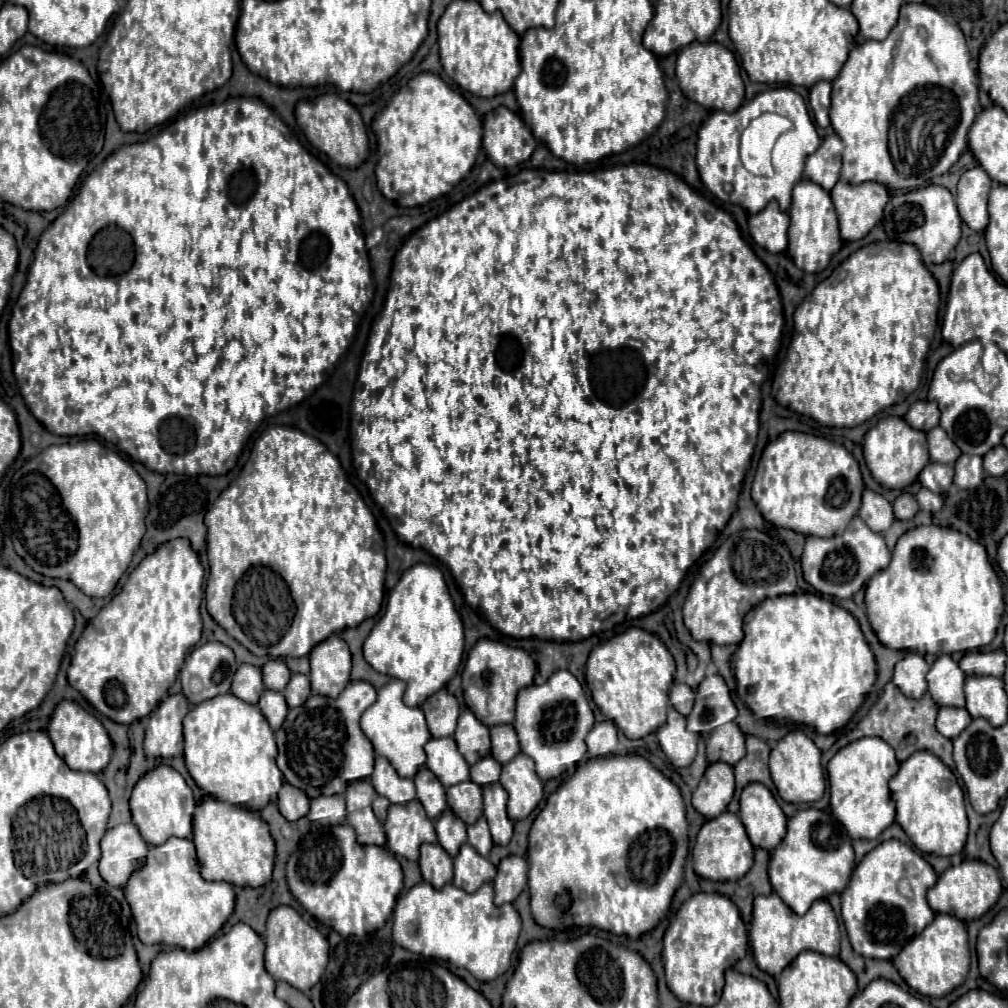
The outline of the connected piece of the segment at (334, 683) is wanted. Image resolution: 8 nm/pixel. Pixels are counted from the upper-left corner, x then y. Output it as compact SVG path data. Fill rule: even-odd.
M340 635L318 643L310 653L312 693L338 697L350 681L350 649Z

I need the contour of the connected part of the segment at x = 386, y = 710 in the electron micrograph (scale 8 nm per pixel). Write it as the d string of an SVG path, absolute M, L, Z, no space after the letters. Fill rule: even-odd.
M390 679L382 689L378 689L378 699L370 705L360 719L362 733L372 741L374 753L386 757L400 777L412 779L426 763L424 745L430 741L430 731L420 707L406 707L402 703L406 683L400 679Z

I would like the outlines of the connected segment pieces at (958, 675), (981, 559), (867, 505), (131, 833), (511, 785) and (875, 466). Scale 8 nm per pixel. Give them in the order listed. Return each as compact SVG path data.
M940 655L926 675L928 691L938 707L964 707L964 671L950 655Z
M922 525L906 531L892 553L890 565L874 575L866 585L866 613L878 641L888 649L912 651L920 655L940 655L972 651L988 645L1004 613L1002 583L994 573L986 549L950 527Z
M864 489L862 493L862 505L858 515L874 533L884 533L894 523L890 501L886 501L880 493L874 493L870 489Z
M124 823L124 825L116 825L116 827L106 831L106 835L102 837L102 843L100 843L100 851L102 851L102 857L100 857L102 879L110 887L124 887L126 881L130 879L130 875L134 871L138 871L140 867L144 867L146 853L148 853L148 843L140 837L138 827L134 823Z
M516 755L502 767L500 783L508 793L508 815L512 821L526 819L542 799L542 781L528 755Z
M900 417L880 419L864 437L864 459L872 477L888 489L904 489L914 483L918 473L928 465L928 443L922 431L912 429Z

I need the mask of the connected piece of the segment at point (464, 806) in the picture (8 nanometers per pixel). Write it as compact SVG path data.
M464 781L454 787L448 787L446 797L448 797L448 807L466 825L474 823L482 815L482 789L476 783Z

